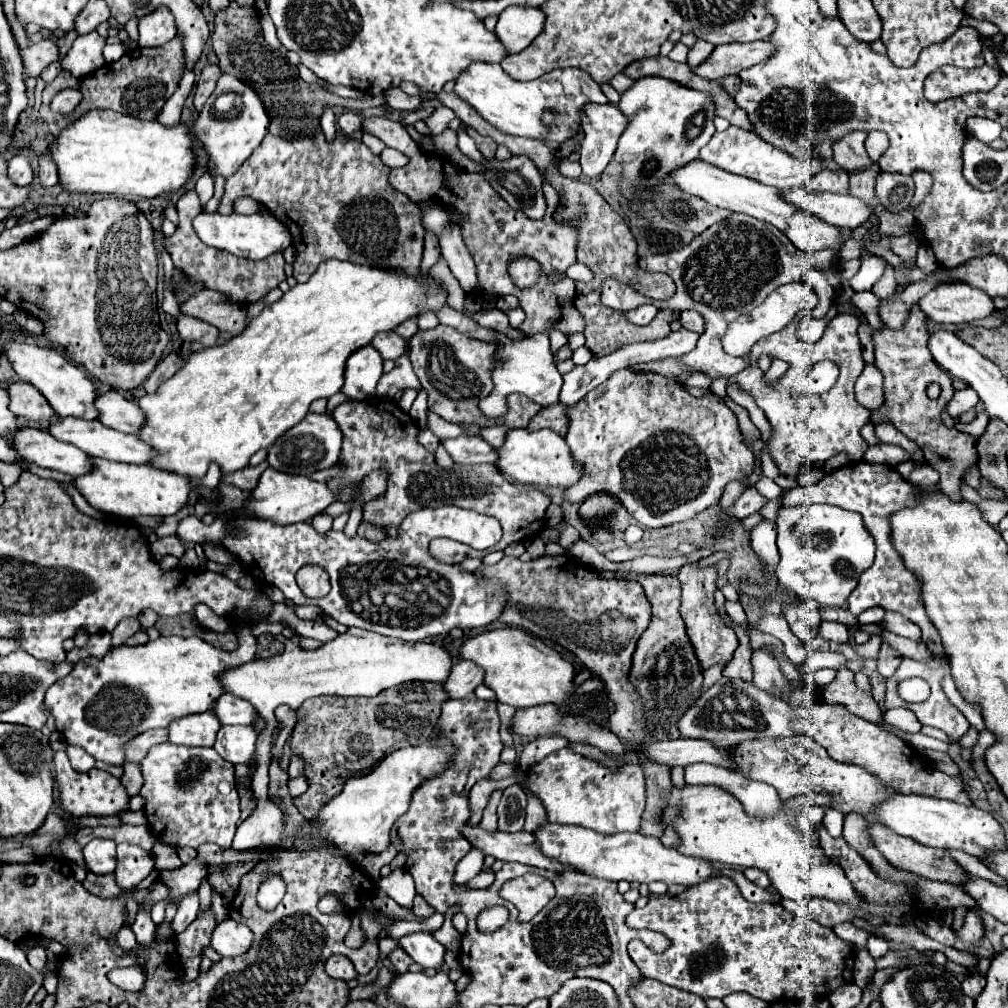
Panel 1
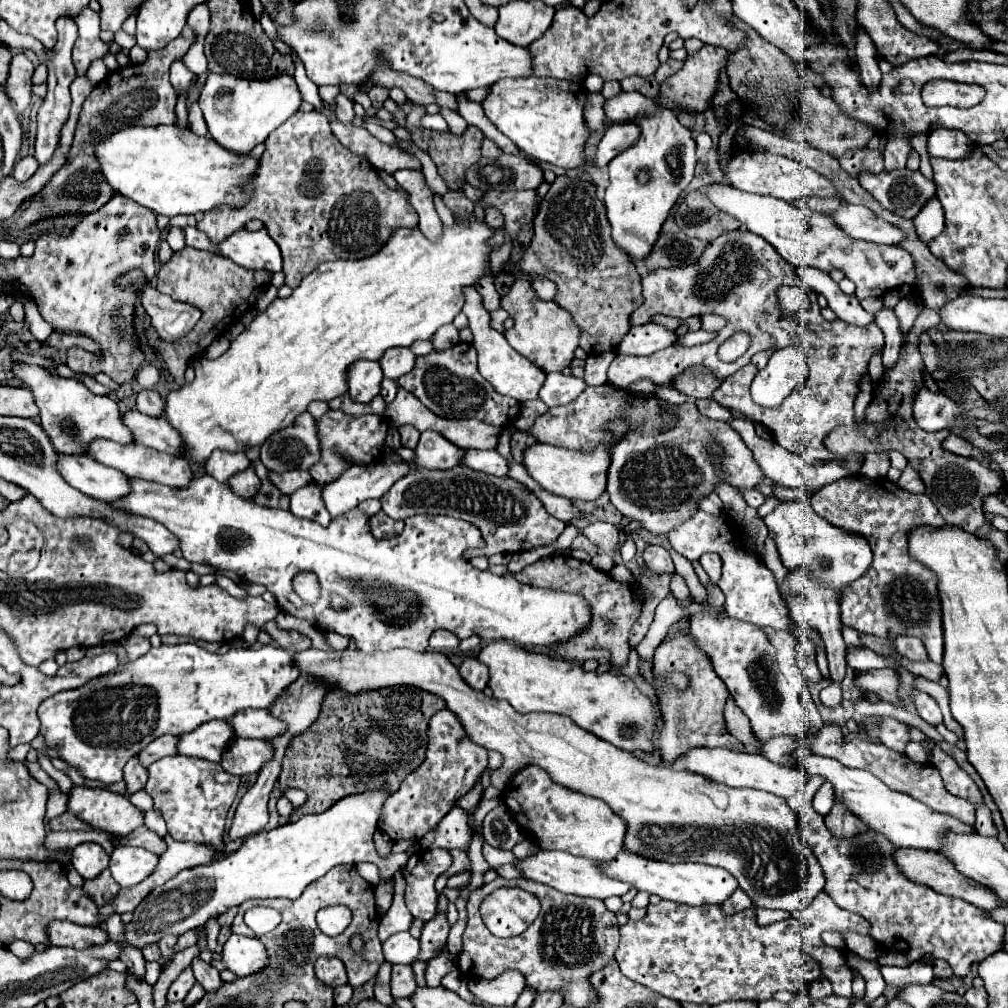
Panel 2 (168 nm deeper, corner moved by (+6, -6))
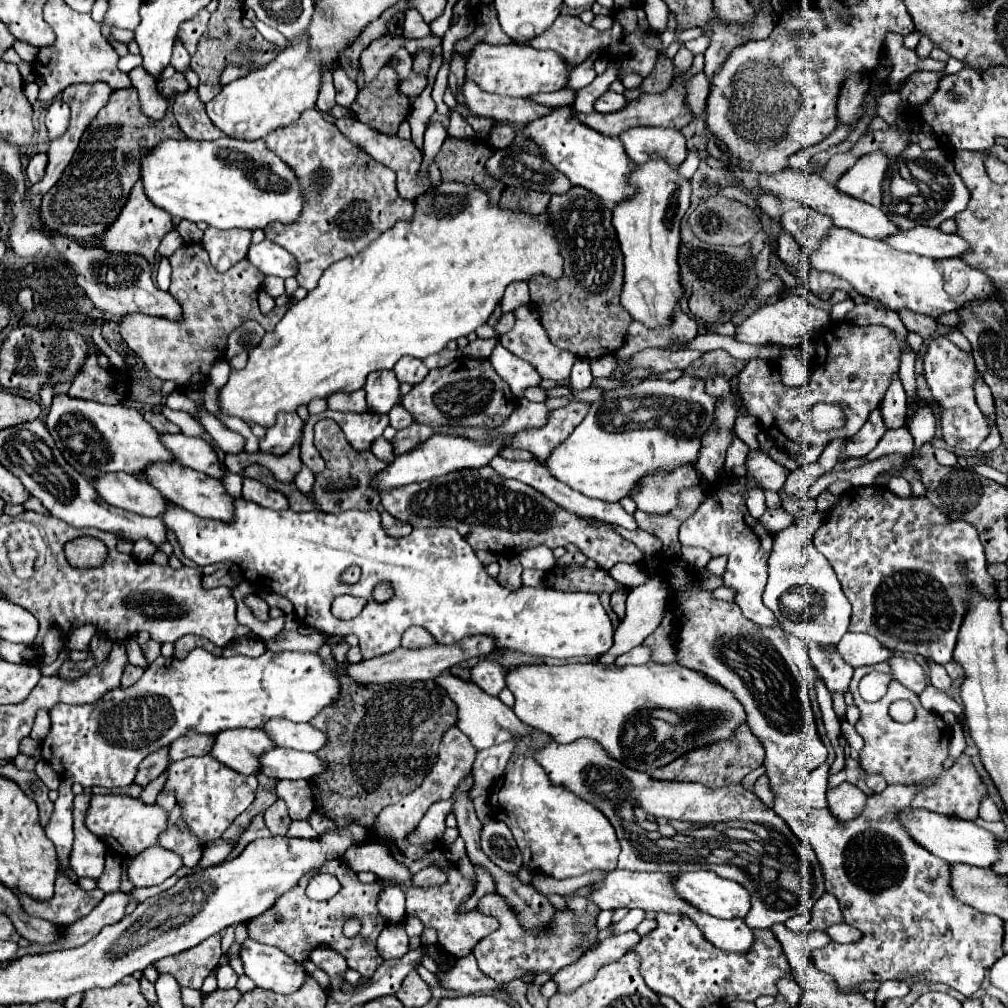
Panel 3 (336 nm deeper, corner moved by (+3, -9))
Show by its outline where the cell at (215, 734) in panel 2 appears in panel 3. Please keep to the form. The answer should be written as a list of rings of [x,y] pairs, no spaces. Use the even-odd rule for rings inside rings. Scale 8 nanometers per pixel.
[[[232,728],[232,732],[220,732],[220,736],[216,736],[216,744],[212,744],[210,756],[224,766],[248,776],[258,772],[258,756],[270,748],[274,748],[274,742],[264,736],[262,730]]]

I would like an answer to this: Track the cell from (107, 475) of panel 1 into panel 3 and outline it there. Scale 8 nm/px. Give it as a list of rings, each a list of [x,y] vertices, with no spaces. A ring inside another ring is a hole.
[[[244,498],[234,500],[234,520],[208,520],[200,516],[192,516],[192,512],[184,512],[178,504],[168,502],[168,508],[162,512],[162,522],[176,534],[176,540],[186,558],[196,562],[198,566],[208,566],[216,562],[236,562],[244,578],[252,584],[252,572],[256,572],[256,580],[260,580],[272,592],[288,598],[294,604],[294,614],[298,622],[312,626],[318,632],[348,636],[354,634],[358,638],[358,646],[362,650],[362,658],[376,658],[400,648],[402,634],[414,624],[424,626],[438,644],[454,644],[466,636],[482,636],[488,634],[494,638],[498,648],[516,650],[530,656],[554,656],[554,658],[572,658],[572,656],[600,656],[612,646],[612,622],[600,604],[598,594],[578,594],[578,592],[562,592],[554,588],[530,588],[520,586],[516,590],[508,590],[500,586],[494,578],[490,578],[484,566],[478,562],[472,546],[456,532],[456,528],[414,528],[406,538],[390,538],[384,534],[380,526],[378,510],[348,510],[340,514],[326,512],[292,512],[292,510],[268,510]],[[356,564],[362,568],[362,576],[356,584],[342,582],[342,574],[346,566]],[[388,582],[392,586],[392,598],[386,602],[376,602],[372,592],[378,584]],[[338,594],[352,594],[360,598],[368,598],[364,610],[350,622],[342,622],[330,614],[332,598]]]

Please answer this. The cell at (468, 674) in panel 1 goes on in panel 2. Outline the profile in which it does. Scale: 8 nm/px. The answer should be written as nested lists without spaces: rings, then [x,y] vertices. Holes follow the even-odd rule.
[[[469,657],[465,659],[461,665],[459,665],[459,673],[461,677],[477,691],[483,691],[487,687],[487,681],[489,681],[489,669],[487,665],[479,663],[475,657]]]

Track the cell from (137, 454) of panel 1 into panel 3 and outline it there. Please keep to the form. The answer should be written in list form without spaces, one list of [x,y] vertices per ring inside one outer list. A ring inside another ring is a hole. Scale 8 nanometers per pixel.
[[[178,462],[172,464],[148,464],[148,468],[144,472],[140,472],[140,476],[152,484],[166,500],[198,514],[204,518],[214,518],[214,520],[232,520],[232,496],[226,494],[226,490],[222,488],[220,480],[210,478],[206,474],[200,474],[198,470],[186,468]]]

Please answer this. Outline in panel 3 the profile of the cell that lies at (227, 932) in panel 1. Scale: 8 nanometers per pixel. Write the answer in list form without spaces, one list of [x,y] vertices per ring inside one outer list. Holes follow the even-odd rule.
[[[248,938],[242,942],[240,960],[244,964],[244,974],[254,980],[258,988],[292,994],[304,982],[304,968],[274,946]]]

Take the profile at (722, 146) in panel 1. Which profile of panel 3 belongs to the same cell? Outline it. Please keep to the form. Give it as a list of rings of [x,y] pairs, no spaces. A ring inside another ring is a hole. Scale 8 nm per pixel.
[[[786,166],[784,170],[780,170],[772,176],[758,176],[758,186],[764,192],[768,192],[768,194],[780,198],[780,200],[796,200],[796,202],[800,202],[808,208],[814,208],[816,212],[828,214],[834,220],[834,226],[854,230],[854,232],[858,232],[866,238],[882,240],[884,236],[894,234],[898,230],[898,226],[894,222],[890,222],[888,216],[880,208],[864,204],[862,200],[852,200],[852,196],[844,196],[844,192],[840,192],[834,184],[830,184],[828,180],[824,180],[816,172],[804,172],[804,170]]]

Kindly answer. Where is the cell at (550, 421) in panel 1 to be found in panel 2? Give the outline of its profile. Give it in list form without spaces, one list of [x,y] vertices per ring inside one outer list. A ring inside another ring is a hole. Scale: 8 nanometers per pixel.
[[[515,433],[511,437],[511,457],[517,461],[517,463],[523,463],[523,453],[527,447],[531,447],[535,441],[525,435],[525,433]]]

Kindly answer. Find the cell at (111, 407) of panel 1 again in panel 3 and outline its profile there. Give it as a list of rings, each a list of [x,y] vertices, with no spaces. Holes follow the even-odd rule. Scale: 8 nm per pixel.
[[[160,434],[160,442],[166,444],[172,456],[176,456],[176,462],[182,466],[194,468],[212,478],[222,478],[218,454],[206,440],[190,438],[184,434]]]

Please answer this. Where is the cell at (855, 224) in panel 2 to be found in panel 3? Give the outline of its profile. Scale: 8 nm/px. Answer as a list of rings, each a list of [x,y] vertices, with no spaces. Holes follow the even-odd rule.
[[[928,226],[898,230],[884,242],[896,250],[914,252],[928,258],[956,258],[968,248],[968,244],[956,234],[944,234],[938,228],[928,228]]]

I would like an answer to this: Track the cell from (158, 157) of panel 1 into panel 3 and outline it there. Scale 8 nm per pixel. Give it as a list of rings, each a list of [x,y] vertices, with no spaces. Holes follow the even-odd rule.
[[[166,138],[146,154],[138,158],[140,180],[148,200],[166,210],[170,216],[184,218],[190,222],[206,222],[208,226],[228,230],[228,228],[266,228],[272,222],[288,224],[298,218],[302,210],[302,196],[296,174],[288,164],[284,164],[274,152],[270,152],[264,140],[234,140],[220,138],[214,142],[200,140],[172,140]]]

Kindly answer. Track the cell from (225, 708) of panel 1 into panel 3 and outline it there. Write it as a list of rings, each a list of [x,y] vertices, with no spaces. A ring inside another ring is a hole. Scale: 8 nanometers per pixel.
[[[280,718],[268,720],[268,724],[264,724],[264,732],[272,736],[272,740],[276,740],[276,746],[304,752],[316,752],[326,742],[326,736],[320,730],[312,728],[310,724],[296,724]]]

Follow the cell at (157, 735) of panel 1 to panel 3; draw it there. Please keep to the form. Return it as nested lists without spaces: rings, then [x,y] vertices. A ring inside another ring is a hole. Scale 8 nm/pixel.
[[[186,732],[184,736],[180,736],[180,740],[174,740],[168,748],[168,758],[170,762],[176,760],[184,760],[190,756],[204,756],[210,752],[214,738],[212,736],[204,736],[204,734],[196,734],[196,732]]]

